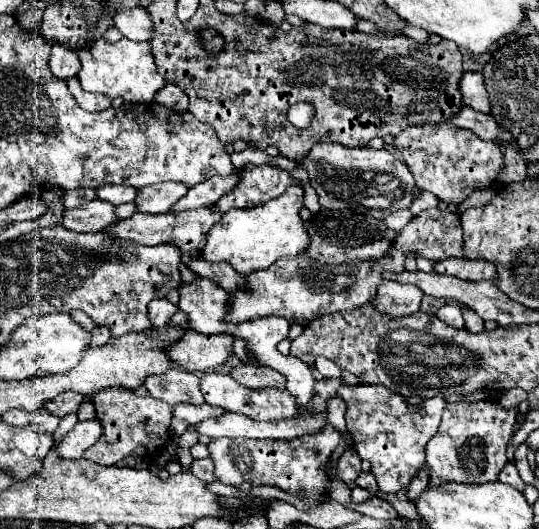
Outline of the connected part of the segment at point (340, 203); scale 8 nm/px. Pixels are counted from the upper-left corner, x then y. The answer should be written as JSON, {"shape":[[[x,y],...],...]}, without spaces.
{"shape":[[[317,143],[311,147],[311,151],[301,159],[297,161],[299,167],[307,169],[309,173],[309,179],[311,179],[311,187],[317,191],[319,195],[319,203],[321,207],[325,209],[409,209],[411,203],[413,203],[413,187],[415,187],[415,179],[411,177],[407,165],[403,165],[403,161],[399,161],[393,153],[385,151],[385,149],[367,149],[367,147],[361,147],[361,149],[349,149],[349,147],[343,147],[343,145],[337,145],[337,143]]]}

